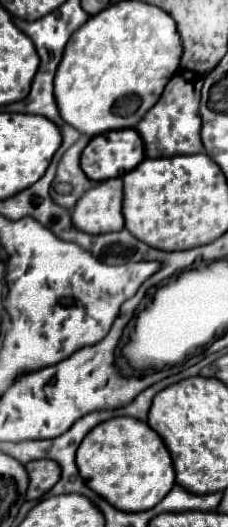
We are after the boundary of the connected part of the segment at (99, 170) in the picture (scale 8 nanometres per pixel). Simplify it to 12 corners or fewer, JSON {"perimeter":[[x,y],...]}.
{"perimeter":[[135,128],[93,136],[81,168],[123,178],[145,158]]}

